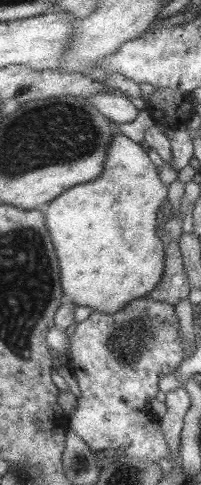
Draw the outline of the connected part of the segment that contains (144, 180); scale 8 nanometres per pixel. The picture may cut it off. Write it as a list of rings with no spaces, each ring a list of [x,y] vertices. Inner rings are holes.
[[[115,134],[111,138],[111,142],[107,146],[107,157],[104,160],[103,169],[95,180],[79,184],[79,186],[71,186],[71,189],[65,190],[59,197],[47,204],[47,208],[43,210],[45,214],[45,224],[47,230],[51,234],[53,246],[55,246],[55,254],[59,260],[59,282],[62,289],[64,300],[75,306],[88,306],[92,311],[99,313],[113,313],[120,310],[124,305],[127,305],[131,300],[140,297],[145,297],[151,288],[159,282],[161,270],[163,270],[163,244],[157,238],[157,246],[155,246],[155,210],[159,205],[166,203],[168,187],[159,179],[158,168],[155,167],[149,160],[147,152],[143,150],[141,145],[133,142],[130,138],[121,134]]]

